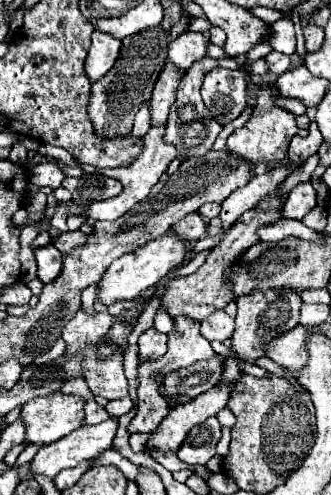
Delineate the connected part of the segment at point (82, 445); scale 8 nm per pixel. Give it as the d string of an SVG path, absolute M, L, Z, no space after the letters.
M107 418L95 426L83 426L63 436L61 440L37 450L31 460L31 476L55 478L61 470L73 468L83 460L95 458L105 448L111 448L117 432L117 418Z

